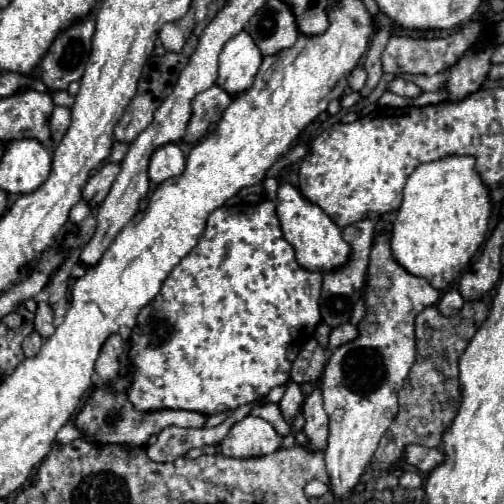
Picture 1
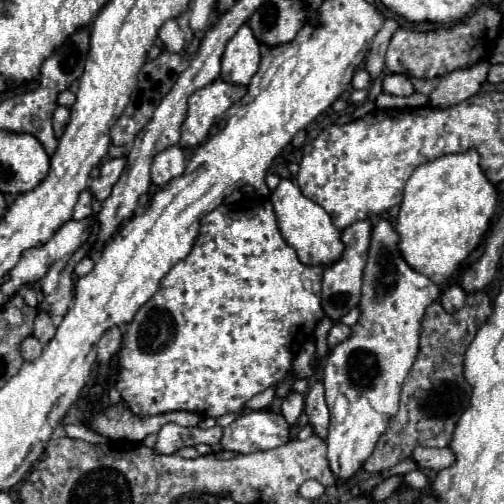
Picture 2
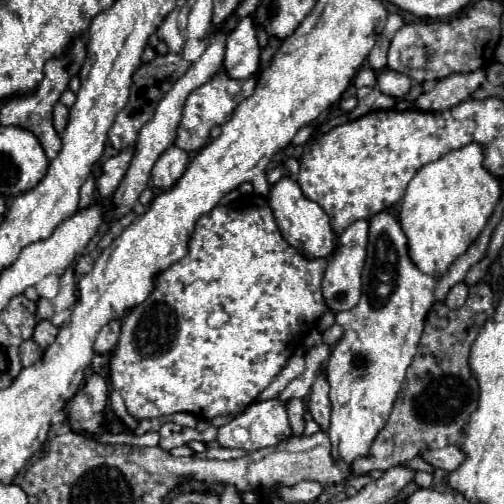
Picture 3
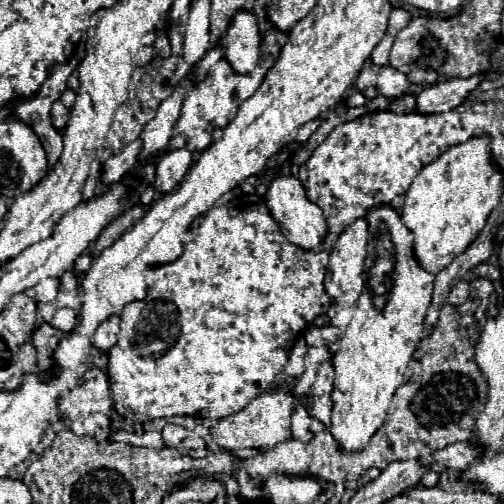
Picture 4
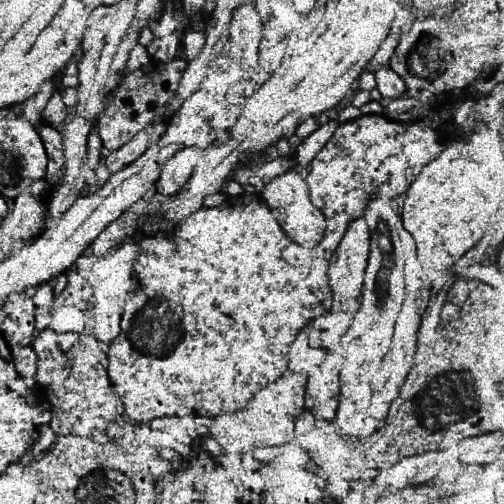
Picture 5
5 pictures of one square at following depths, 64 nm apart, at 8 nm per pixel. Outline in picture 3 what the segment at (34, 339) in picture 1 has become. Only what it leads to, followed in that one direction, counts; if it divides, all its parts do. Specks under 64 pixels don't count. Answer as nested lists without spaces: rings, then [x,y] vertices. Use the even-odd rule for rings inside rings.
[[[26,340],[26,342],[20,346],[22,366],[32,366],[32,364],[36,364],[40,358],[42,358],[42,352],[40,352],[40,348],[38,348],[38,344],[36,344],[34,340]]]

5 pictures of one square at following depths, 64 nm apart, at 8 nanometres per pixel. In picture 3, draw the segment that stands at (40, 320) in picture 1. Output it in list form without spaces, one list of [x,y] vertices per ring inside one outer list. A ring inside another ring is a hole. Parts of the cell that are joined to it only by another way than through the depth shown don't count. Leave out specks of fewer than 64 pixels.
[[[42,320],[36,324],[36,330],[34,330],[34,342],[40,346],[40,350],[44,352],[54,340],[56,340],[56,334],[58,334],[58,328],[52,326],[48,320]]]

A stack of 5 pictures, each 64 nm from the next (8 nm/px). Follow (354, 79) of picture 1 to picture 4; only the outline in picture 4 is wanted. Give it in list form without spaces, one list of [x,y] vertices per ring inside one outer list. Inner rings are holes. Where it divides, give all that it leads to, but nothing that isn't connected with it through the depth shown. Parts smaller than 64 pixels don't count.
[[[364,68],[356,80],[356,88],[362,92],[364,88],[368,86],[374,86],[376,84],[376,72],[372,68]]]

